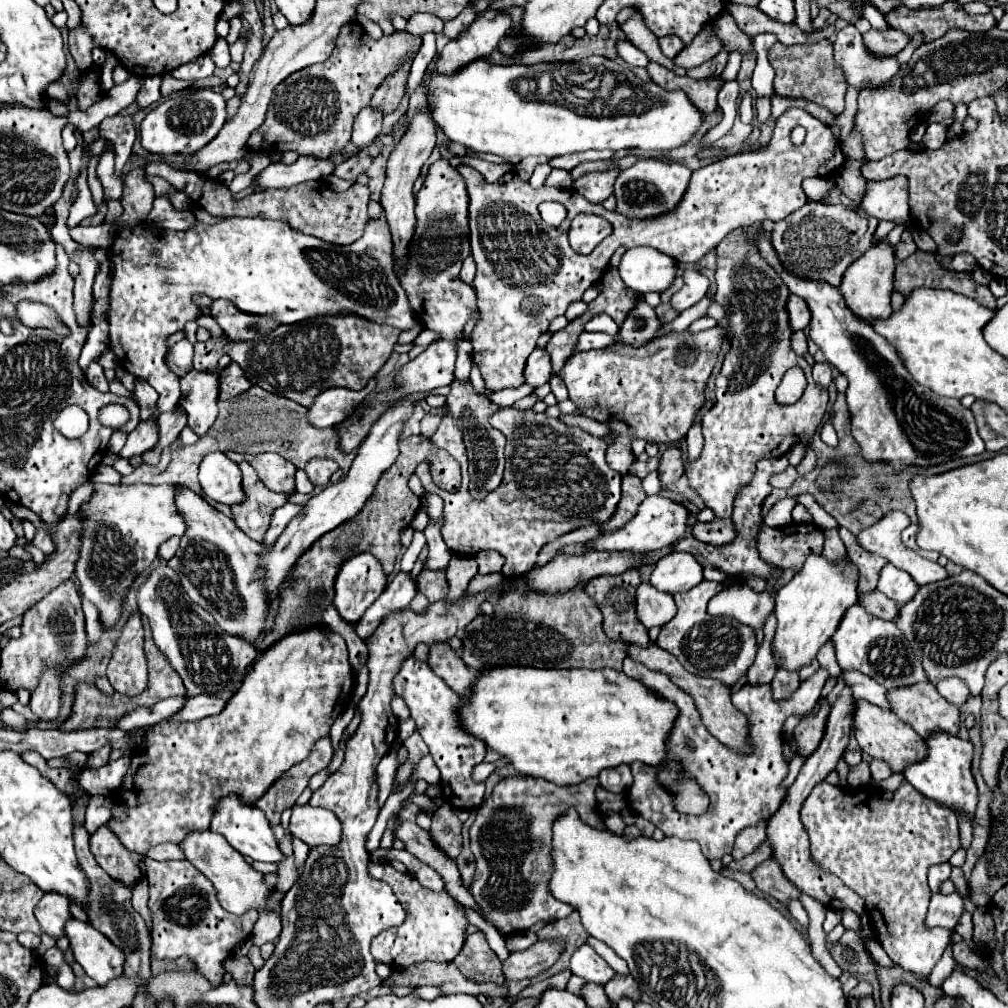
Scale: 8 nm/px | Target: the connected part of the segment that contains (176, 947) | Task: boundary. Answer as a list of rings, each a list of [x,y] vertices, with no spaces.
[[[145,857],[145,869],[147,869],[147,883],[149,883],[149,911],[153,917],[151,955],[157,959],[177,959],[181,955],[187,955],[197,963],[197,971],[203,973],[213,985],[217,985],[223,979],[223,961],[233,953],[235,945],[241,939],[247,939],[251,935],[253,925],[259,917],[255,915],[257,911],[247,911],[245,915],[231,915],[223,911],[211,881],[207,881],[207,877],[199,873],[187,859],[185,861],[153,861]]]

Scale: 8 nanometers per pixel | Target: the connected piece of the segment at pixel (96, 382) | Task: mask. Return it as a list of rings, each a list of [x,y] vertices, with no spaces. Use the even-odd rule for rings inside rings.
[[[91,363],[91,365],[87,367],[85,375],[87,375],[87,381],[89,381],[95,389],[107,393],[107,379],[105,379],[105,375],[103,375],[103,367],[101,367],[99,363]]]

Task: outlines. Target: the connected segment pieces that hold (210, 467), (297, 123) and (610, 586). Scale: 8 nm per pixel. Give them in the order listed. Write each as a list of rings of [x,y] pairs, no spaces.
[[[209,453],[199,467],[199,483],[207,497],[225,505],[239,505],[245,501],[241,489],[239,465],[227,459],[225,453]]]
[[[357,21],[343,25],[331,57],[313,65],[311,79],[299,79],[293,85],[281,83],[275,89],[265,123],[249,137],[249,149],[261,151],[263,139],[263,153],[293,149],[301,155],[327,159],[333,153],[343,151],[351,139],[355,115],[369,105],[375,89],[399,67],[407,53],[417,53],[419,49],[421,37],[407,31],[371,39]]]
[[[629,569],[629,571],[621,573],[621,575],[601,575],[601,577],[591,579],[585,585],[585,593],[591,595],[597,601],[597,605],[599,605],[599,609],[603,613],[603,629],[605,629],[607,637],[611,637],[615,641],[621,639],[621,641],[633,643],[637,647],[649,647],[651,645],[649,633],[643,627],[643,623],[639,623],[637,613],[635,613],[635,591],[637,591],[639,583],[641,583],[639,571]]]

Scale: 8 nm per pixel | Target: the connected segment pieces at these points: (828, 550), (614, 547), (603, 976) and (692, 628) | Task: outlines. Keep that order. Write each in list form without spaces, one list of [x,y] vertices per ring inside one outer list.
[[[823,529],[825,533],[825,547],[823,547],[823,557],[829,561],[837,561],[841,557],[845,557],[845,545],[839,537],[837,529]]]
[[[653,495],[641,503],[637,515],[623,529],[617,529],[613,533],[603,533],[597,539],[591,539],[587,543],[587,549],[593,549],[593,551],[627,551],[627,553],[659,551],[667,545],[673,545],[675,541],[679,541],[683,537],[683,533],[687,529],[687,519],[689,519],[689,513],[683,505],[679,505],[671,499],[665,499],[661,495]]]
[[[581,945],[571,957],[571,973],[583,977],[585,981],[593,981],[605,985],[615,977],[615,971],[589,947]]]
[[[703,581],[697,587],[675,593],[677,615],[661,627],[657,645],[679,659],[679,663],[693,675],[711,677],[725,685],[733,685],[755,661],[755,629],[749,625],[737,623],[731,617],[713,617],[707,613],[707,603],[723,587],[713,581]]]

